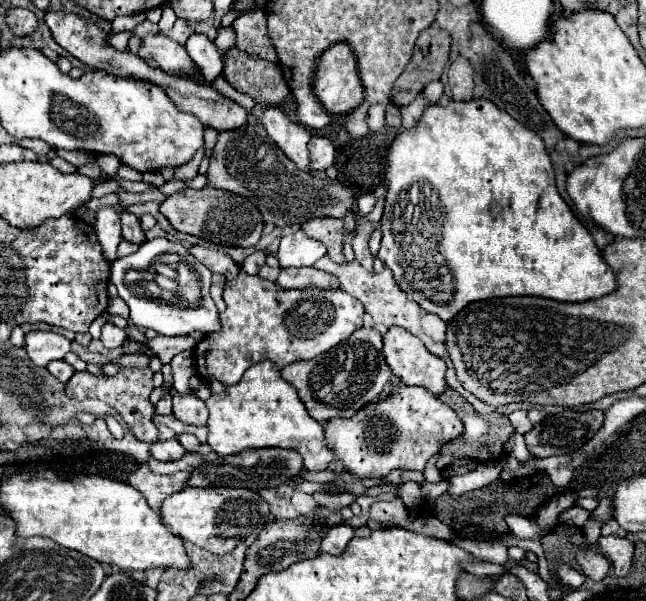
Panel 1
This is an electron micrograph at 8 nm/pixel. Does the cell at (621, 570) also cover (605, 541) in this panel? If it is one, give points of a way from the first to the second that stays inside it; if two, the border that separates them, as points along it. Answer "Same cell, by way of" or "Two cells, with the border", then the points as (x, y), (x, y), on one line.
Same cell, by way of (615, 556)

